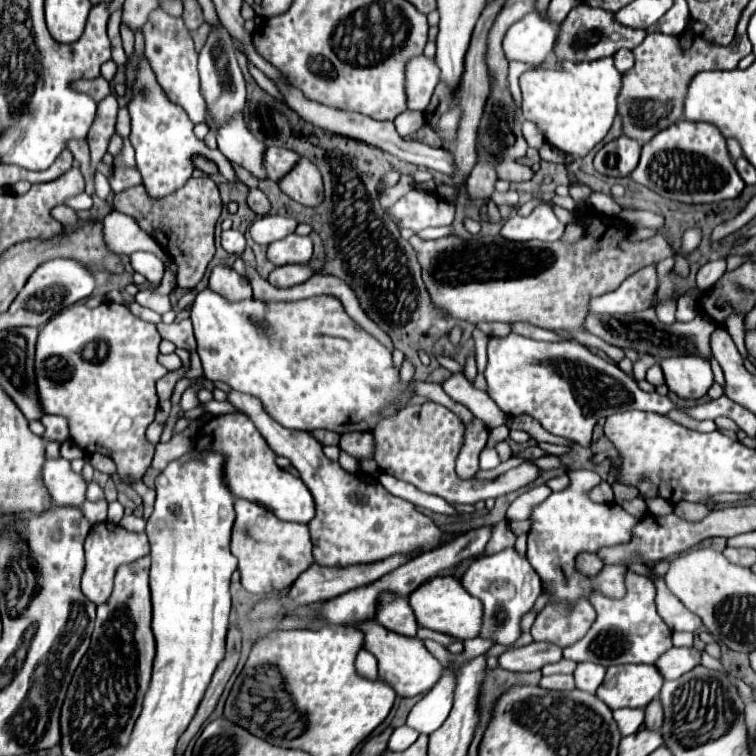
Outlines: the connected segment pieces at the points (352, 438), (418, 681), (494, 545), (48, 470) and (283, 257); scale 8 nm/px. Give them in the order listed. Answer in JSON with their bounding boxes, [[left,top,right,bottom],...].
[[339,433,375,459],[359,621,443,697],[485,519,515,555],[41,457,87,505],[267,233,313,265]]

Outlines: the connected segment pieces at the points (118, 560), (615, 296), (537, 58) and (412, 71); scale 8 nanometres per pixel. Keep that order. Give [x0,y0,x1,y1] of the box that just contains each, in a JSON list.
[[81,523,149,605],[589,265,657,315],[503,11,555,65],[405,57,439,111]]

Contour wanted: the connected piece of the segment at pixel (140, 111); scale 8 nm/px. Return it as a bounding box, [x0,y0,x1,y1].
[129,57,237,197]

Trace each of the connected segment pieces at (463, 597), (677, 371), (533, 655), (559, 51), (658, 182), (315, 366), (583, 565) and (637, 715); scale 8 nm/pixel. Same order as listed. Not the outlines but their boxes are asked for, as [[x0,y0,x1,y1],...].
[[409,577,483,639],[659,355,713,399],[499,641,563,671],[555,3,647,61],[631,119,745,203],[191,289,415,435],[577,553,603,575],[613,707,645,737]]

